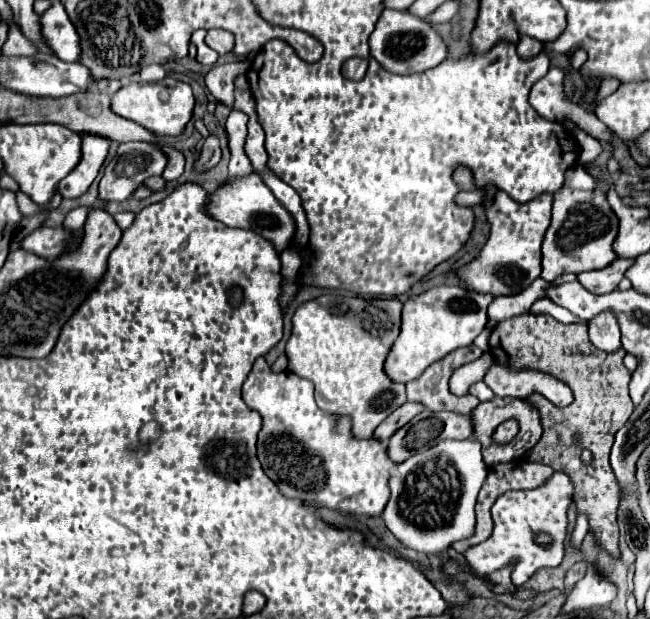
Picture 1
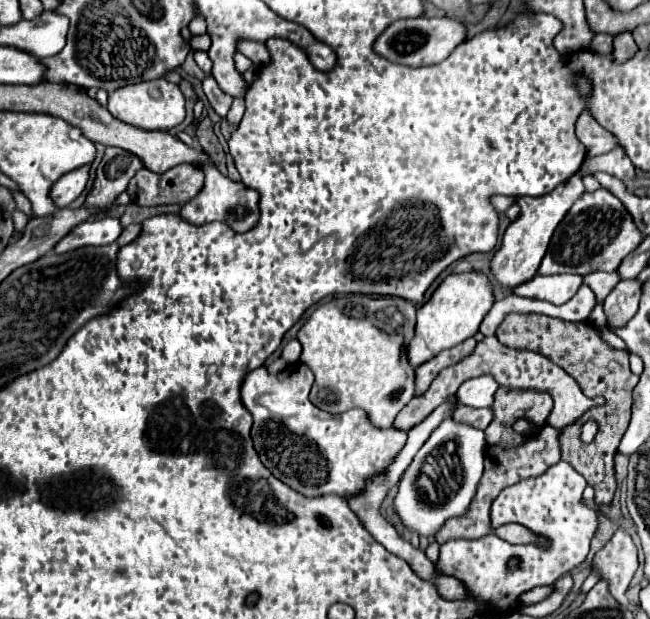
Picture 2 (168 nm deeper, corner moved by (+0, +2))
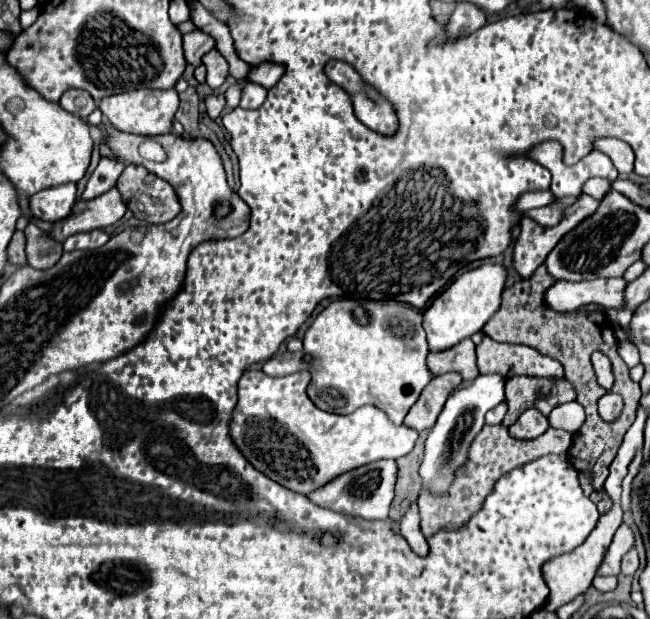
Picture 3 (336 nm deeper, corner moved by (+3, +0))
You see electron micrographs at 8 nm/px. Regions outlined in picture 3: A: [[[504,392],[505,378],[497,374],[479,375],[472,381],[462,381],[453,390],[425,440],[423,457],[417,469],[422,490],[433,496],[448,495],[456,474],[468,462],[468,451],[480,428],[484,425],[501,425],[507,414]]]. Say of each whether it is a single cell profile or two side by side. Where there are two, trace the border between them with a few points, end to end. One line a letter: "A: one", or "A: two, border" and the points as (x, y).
A: two, border (504, 401), (502, 400), (484, 415), (485, 424)

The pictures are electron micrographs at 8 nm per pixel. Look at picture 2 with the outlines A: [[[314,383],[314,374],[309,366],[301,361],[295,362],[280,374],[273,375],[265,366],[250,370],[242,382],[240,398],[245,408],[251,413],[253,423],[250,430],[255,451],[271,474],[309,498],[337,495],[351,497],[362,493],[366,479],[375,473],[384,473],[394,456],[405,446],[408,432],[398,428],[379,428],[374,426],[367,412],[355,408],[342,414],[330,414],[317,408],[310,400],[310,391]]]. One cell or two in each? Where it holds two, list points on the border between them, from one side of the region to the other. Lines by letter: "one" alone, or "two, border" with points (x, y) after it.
A: one

